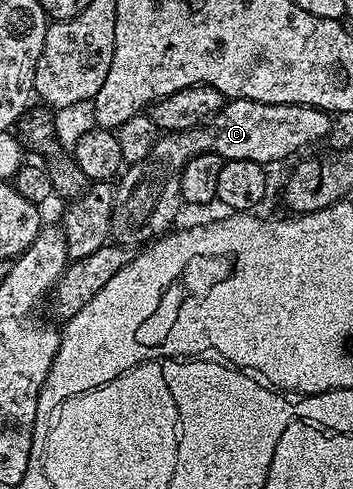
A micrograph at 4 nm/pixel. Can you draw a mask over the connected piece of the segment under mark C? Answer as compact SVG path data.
M228 99L212 120L200 124L198 128L160 135L153 150L149 150L141 162L126 165L114 185L110 239L124 246L143 246L164 235L174 225L171 223L181 209L181 174L188 162L197 158L197 154L216 152L224 162L248 160L271 166L274 160L283 160L301 151L306 144L321 139L330 130L331 120L332 117L320 108L304 104L266 104L256 100Z

